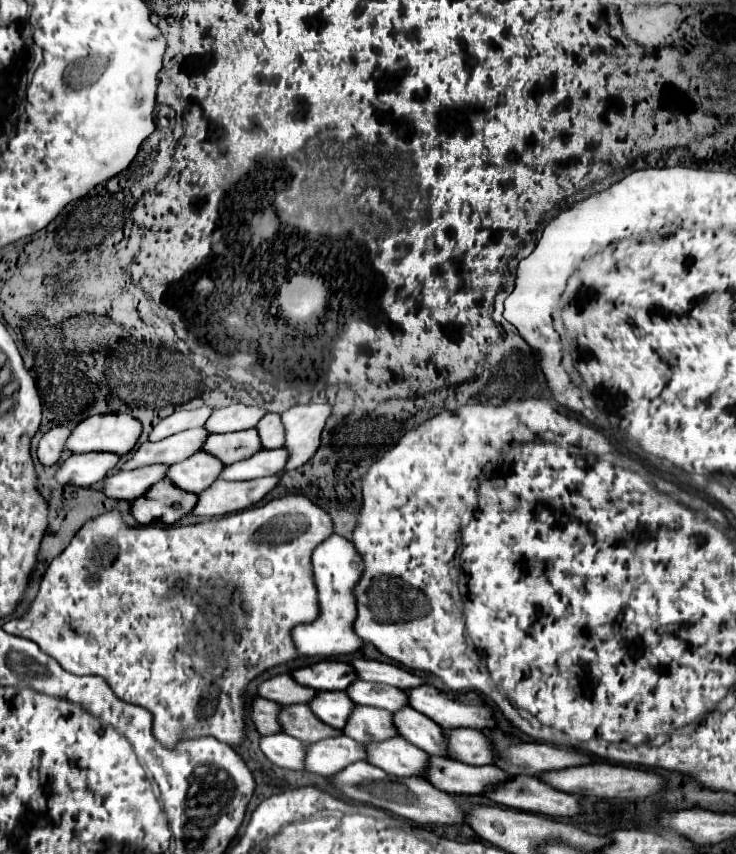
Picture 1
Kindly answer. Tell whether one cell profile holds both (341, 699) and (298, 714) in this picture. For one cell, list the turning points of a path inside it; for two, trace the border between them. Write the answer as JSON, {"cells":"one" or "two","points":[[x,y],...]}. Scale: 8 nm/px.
{"cells":"two","points":[[308,704],[310,710],[321,721],[327,723],[328,726],[335,727],[336,730],[343,730]]}

